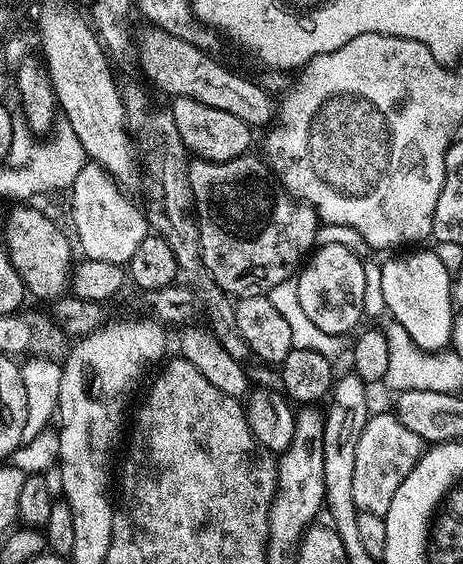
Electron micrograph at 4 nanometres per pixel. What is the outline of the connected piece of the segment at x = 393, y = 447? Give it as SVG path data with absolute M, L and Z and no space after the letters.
M394 412L379 413L376 417L375 414L368 416L365 431L361 431L361 439L357 443L357 459L353 466L353 503L357 503L359 510L365 509L370 513L386 515L389 511L389 503L393 503L393 495L397 495L397 487L405 483L405 475L413 471L413 467L424 452L424 441L405 423L399 421Z

